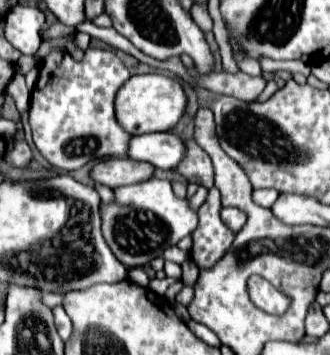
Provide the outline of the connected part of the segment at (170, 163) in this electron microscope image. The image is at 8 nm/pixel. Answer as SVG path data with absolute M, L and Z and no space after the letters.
M146 133L132 137L130 159L146 161L158 169L176 169L186 157L186 139L176 133Z

